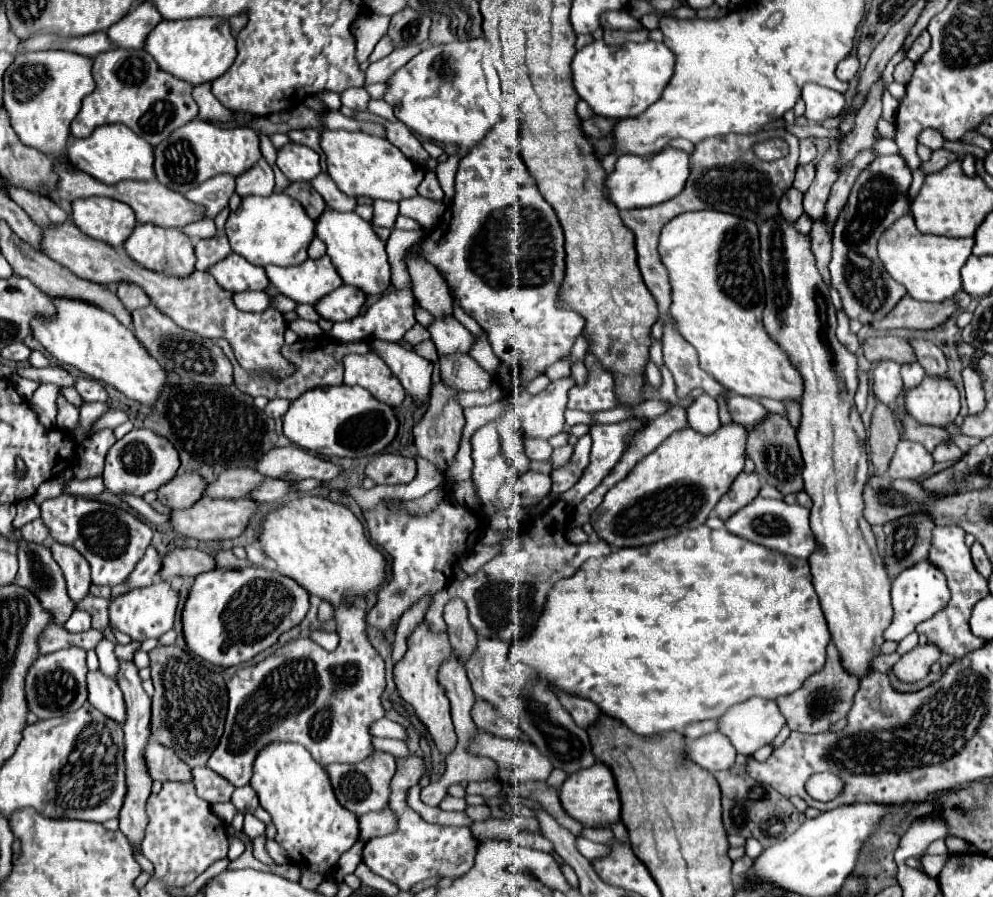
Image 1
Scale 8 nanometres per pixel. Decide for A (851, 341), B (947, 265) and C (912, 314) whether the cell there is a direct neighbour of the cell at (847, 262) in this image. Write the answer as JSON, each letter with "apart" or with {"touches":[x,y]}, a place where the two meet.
{"A":{"touches":[845,313]},"B":{"touches":[882,261]},"C":{"touches":[888,313]}}

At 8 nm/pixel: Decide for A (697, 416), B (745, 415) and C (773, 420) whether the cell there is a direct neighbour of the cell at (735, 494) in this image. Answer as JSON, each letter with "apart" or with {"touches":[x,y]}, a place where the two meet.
{"A":"apart","B":"apart","C":{"touches":[758,477]}}

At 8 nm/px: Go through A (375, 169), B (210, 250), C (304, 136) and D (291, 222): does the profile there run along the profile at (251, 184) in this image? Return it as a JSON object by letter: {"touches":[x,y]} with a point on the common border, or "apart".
{"A":"apart","B":"apart","C":"apart","D":{"touches":[258,195]}}

